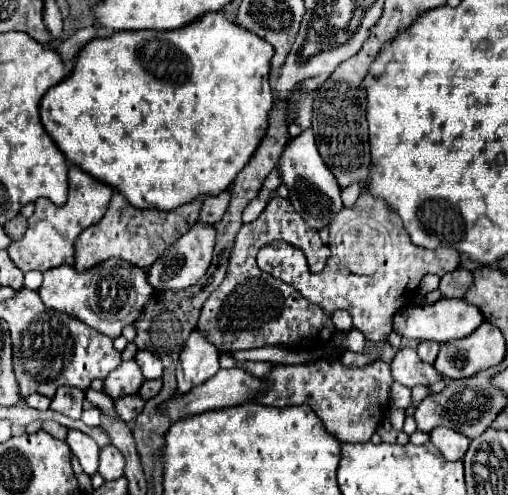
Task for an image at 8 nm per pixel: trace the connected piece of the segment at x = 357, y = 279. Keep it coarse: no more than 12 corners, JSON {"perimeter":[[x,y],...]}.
{"perimeter":[[363,189],[329,227],[311,273],[285,241],[257,265],[325,313],[349,311],[373,343],[391,333],[423,275],[459,265],[413,245]]}

